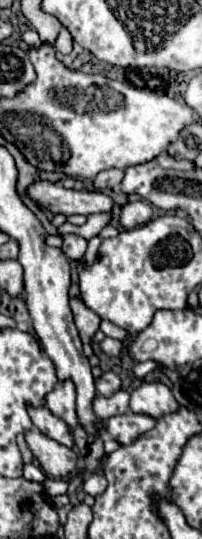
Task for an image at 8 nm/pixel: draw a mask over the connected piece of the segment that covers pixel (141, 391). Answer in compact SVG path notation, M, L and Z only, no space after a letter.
M142 383L138 389L132 391L130 409L134 413L150 415L152 419L160 419L168 413L178 411L178 403L172 391L162 383Z

